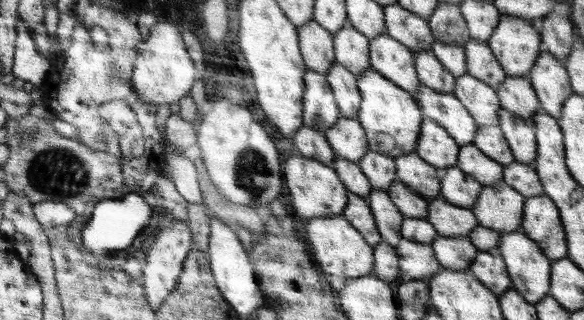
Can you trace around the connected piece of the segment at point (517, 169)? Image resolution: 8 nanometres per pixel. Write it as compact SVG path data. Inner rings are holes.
M516 160L503 167L503 181L526 198L544 194L534 166Z

